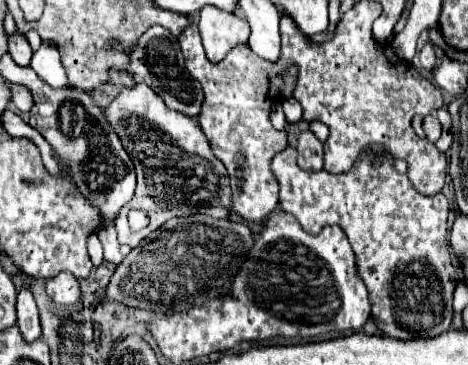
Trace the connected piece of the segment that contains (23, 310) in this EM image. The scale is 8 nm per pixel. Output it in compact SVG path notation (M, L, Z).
M24 286L18 294L18 328L24 336L26 342L34 342L40 338L42 334L42 326L40 326L40 314L38 314L38 306L34 300L34 294L28 286Z

